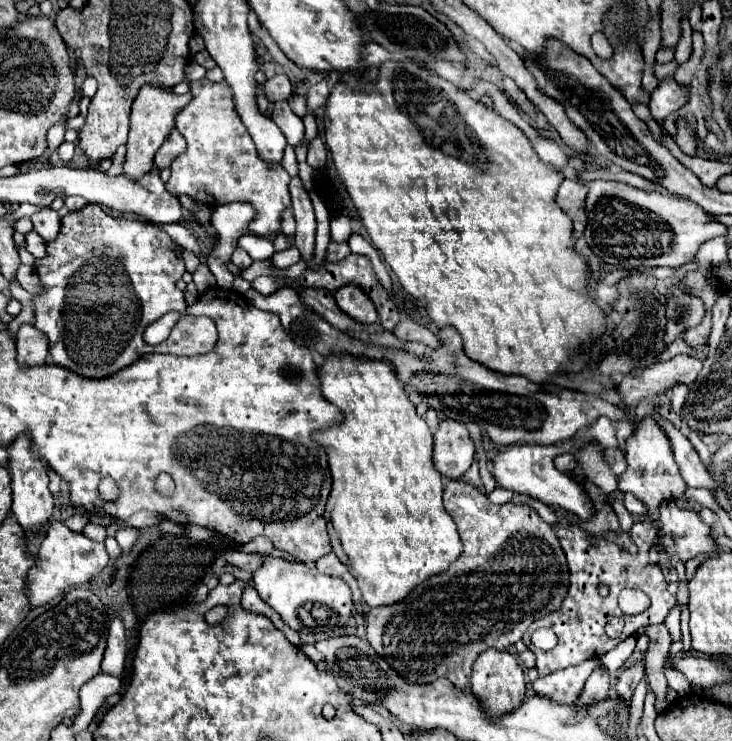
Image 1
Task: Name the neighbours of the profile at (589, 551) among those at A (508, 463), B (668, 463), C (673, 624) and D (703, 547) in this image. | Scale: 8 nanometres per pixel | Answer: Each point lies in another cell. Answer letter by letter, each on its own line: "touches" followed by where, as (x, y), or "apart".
A: touches (568, 510)
B: touches (651, 519)
C: touches (669, 611)
D: touches (659, 531)

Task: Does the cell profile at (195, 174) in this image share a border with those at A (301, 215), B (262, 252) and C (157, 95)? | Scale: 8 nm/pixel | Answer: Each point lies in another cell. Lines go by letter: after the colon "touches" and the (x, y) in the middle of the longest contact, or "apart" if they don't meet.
A: touches (289, 193)
B: touches (260, 235)
C: touches (183, 108)

